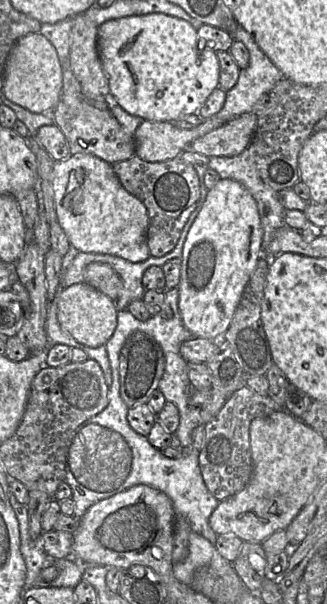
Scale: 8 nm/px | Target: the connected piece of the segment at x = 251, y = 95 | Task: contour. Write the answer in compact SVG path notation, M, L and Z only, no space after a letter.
M236 27L230 35L233 40L243 43L247 48L249 52L249 63L245 69L239 71L236 84L229 91L225 92L225 102L222 109L217 114L210 117L213 130L221 127L235 117L246 113L252 113L255 103L261 96L268 95L274 86L284 78L282 73L257 46L253 37L242 27Z

